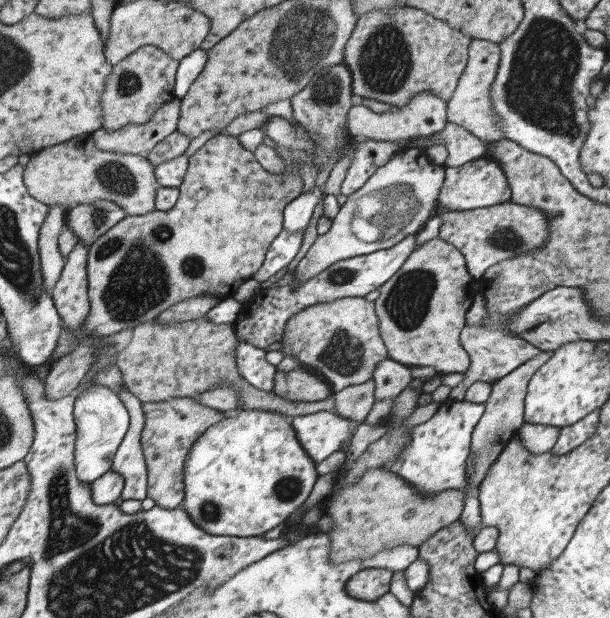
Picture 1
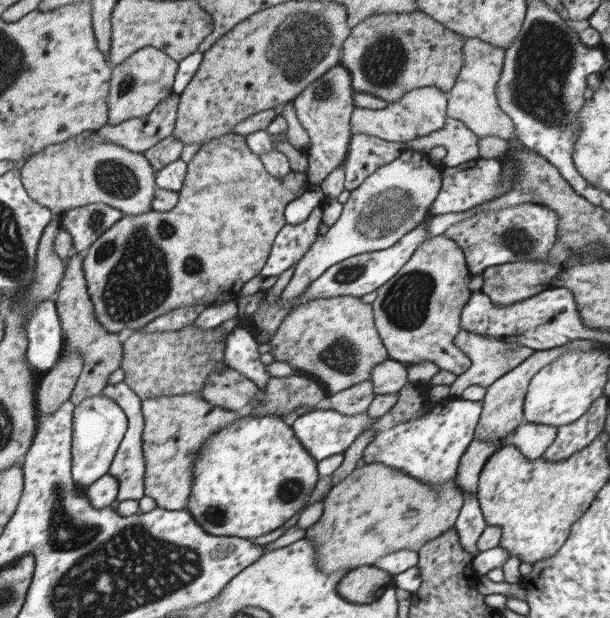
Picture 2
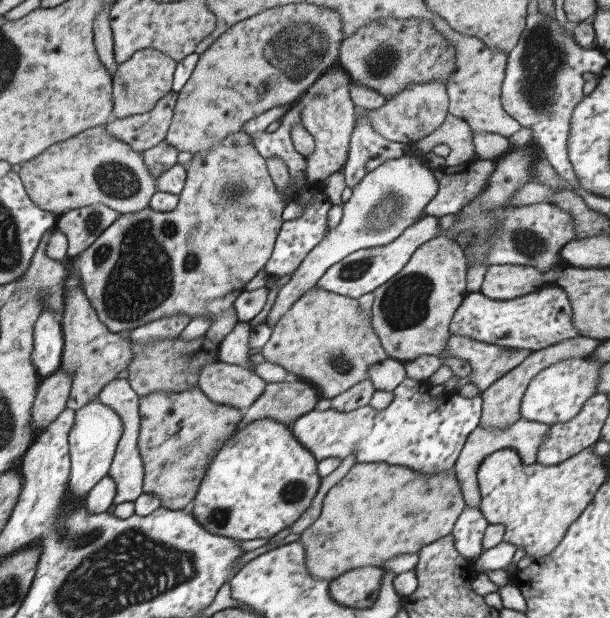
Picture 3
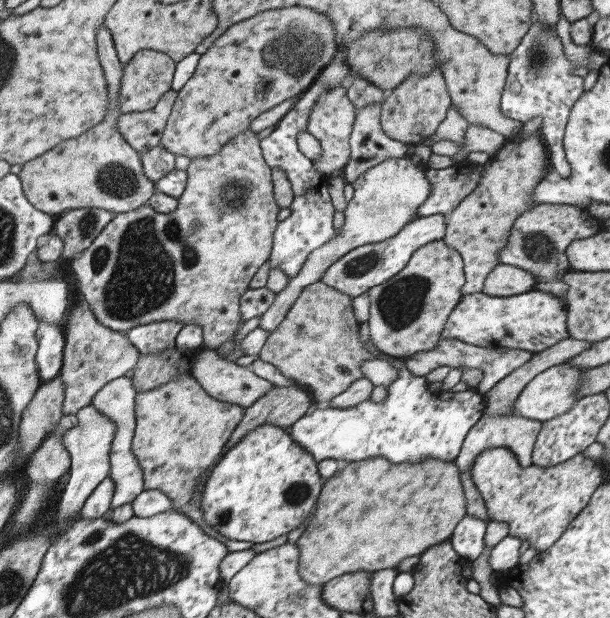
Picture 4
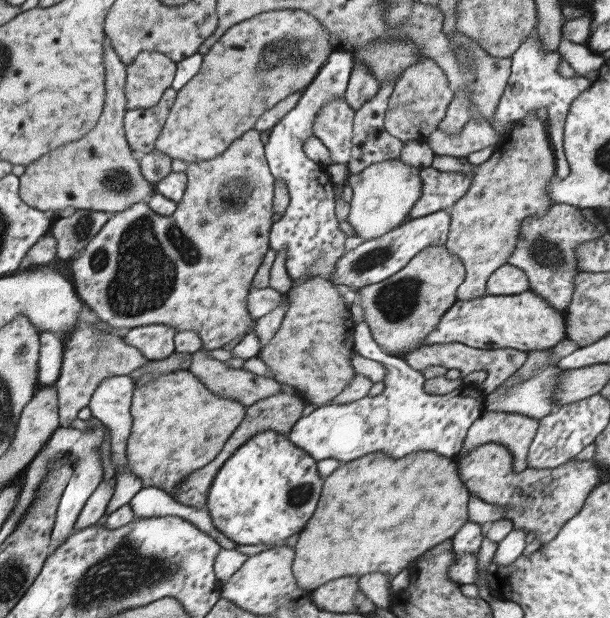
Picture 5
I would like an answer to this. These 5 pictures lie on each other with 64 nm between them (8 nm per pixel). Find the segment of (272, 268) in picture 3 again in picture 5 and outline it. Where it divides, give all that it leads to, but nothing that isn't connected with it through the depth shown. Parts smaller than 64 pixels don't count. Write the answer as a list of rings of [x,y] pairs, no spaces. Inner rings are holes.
[[[331,52],[323,68],[319,68],[315,80],[301,90],[301,98],[297,106],[285,114],[267,136],[265,158],[269,164],[269,172],[273,178],[285,182],[285,190],[289,194],[289,206],[279,222],[275,222],[269,230],[269,248],[279,254],[279,250],[287,250],[285,268],[291,282],[299,282],[303,276],[323,278],[325,282],[335,274],[337,260],[343,256],[347,236],[337,228],[335,216],[335,190],[329,174],[321,164],[313,162],[305,156],[303,144],[315,136],[313,124],[323,106],[327,106],[335,98],[343,98],[347,90],[347,82],[351,70],[355,68],[351,52]]]

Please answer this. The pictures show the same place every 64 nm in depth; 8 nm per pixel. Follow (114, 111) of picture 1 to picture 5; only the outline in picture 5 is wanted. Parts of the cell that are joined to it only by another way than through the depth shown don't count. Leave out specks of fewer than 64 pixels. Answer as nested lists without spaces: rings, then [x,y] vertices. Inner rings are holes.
[[[139,52],[131,64],[127,64],[127,80],[125,80],[125,100],[127,100],[127,110],[137,110],[137,108],[153,108],[163,92],[171,88],[173,78],[175,78],[177,64],[169,60],[167,56],[159,52]]]

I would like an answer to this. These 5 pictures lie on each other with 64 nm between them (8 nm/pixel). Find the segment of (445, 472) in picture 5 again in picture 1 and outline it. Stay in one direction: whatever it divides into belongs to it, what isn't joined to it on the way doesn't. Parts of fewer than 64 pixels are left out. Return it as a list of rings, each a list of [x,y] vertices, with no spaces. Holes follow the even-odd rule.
[[[541,352],[537,358],[531,358],[527,364],[521,364],[513,372],[505,374],[497,382],[491,384],[491,394],[487,398],[485,412],[481,420],[475,424],[471,434],[471,466],[475,468],[473,476],[467,478],[465,490],[453,490],[447,488],[433,496],[419,496],[419,490],[411,486],[407,480],[403,480],[399,474],[389,472],[387,468],[369,468],[365,474],[351,486],[345,486],[333,494],[333,498],[323,508],[323,514],[331,520],[331,530],[321,532],[317,528],[315,534],[327,534],[329,536],[329,562],[331,564],[343,564],[349,560],[367,560],[373,558],[377,552],[395,548],[401,544],[409,544],[419,548],[427,538],[431,538],[435,532],[443,530],[445,526],[459,520],[463,504],[465,504],[465,492],[477,490],[481,480],[485,478],[489,466],[495,462],[499,452],[505,448],[505,444],[515,436],[515,432],[525,424],[523,412],[525,412],[525,396],[527,396],[527,384],[533,378],[533,374],[553,356],[553,352]]]

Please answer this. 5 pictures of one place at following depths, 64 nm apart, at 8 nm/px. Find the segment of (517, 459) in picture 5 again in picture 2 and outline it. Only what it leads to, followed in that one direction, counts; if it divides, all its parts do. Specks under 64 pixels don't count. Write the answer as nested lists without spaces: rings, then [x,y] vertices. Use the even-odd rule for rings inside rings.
[[[521,422],[513,432],[501,438],[499,446],[515,446],[527,460],[537,460],[545,448],[555,440],[557,428],[545,424],[527,424]],[[473,436],[471,444],[463,452],[459,466],[457,466],[457,484],[459,484],[461,492],[469,492],[469,496],[477,496],[481,468],[493,452],[495,452],[493,444],[489,444],[485,440],[477,440]]]

